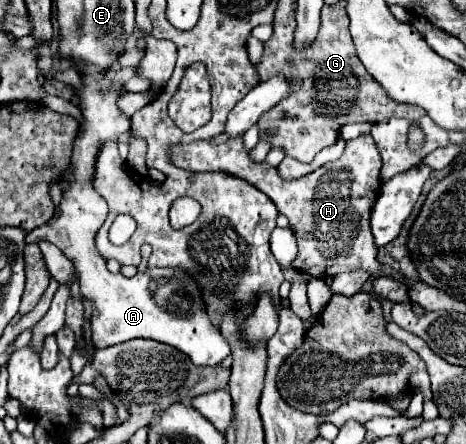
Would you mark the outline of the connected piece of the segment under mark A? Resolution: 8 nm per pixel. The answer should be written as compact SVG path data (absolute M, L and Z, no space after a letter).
M79 65L83 71L85 87L75 91L81 97L81 111L85 123L81 125L81 137L75 139L73 147L73 179L71 189L63 193L61 199L61 217L51 225L43 225L31 233L27 233L25 243L39 243L41 239L51 241L57 245L77 267L81 293L87 297L95 311L91 317L93 329L93 343L97 349L105 349L135 337L155 339L167 343L193 359L195 365L217 365L227 355L231 355L229 343L223 335L211 325L199 289L195 281L183 269L169 269L169 267L149 267L143 273L127 279L121 273L109 273L105 267L105 259L97 253L93 237L95 231L103 225L107 217L107 203L99 199L97 191L91 187L93 163L95 155L105 139L117 139L119 135L127 133L131 121L121 115L115 101L125 91L123 83L105 81L103 69Z

